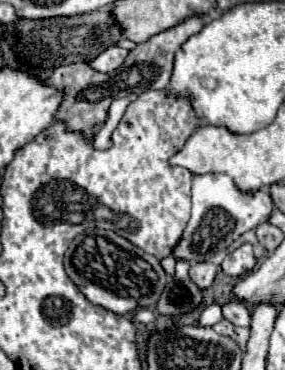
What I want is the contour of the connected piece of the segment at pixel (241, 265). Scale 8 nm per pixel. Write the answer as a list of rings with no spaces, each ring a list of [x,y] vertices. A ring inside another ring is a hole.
[[[241,244],[237,250],[229,252],[221,264],[223,272],[227,276],[241,276],[245,272],[251,272],[255,266],[255,256],[253,256],[253,246],[251,244]]]

